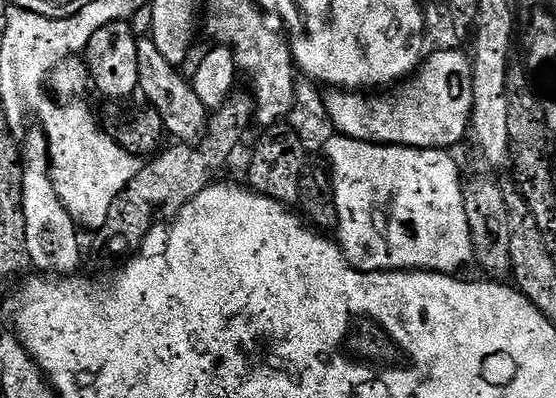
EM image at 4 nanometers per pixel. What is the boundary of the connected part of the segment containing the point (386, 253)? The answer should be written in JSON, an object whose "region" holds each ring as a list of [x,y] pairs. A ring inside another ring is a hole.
{"region":[[[333,135],[323,149],[324,159],[331,169],[333,189],[335,190],[337,212],[337,240],[350,266],[363,273],[426,270],[429,272],[443,272],[446,274],[460,273],[464,264],[473,264],[473,242],[469,239],[469,223],[465,209],[465,194],[463,179],[457,164],[452,160],[448,151],[439,148],[402,148],[395,144],[371,144],[368,140],[353,140],[349,136]]]}

